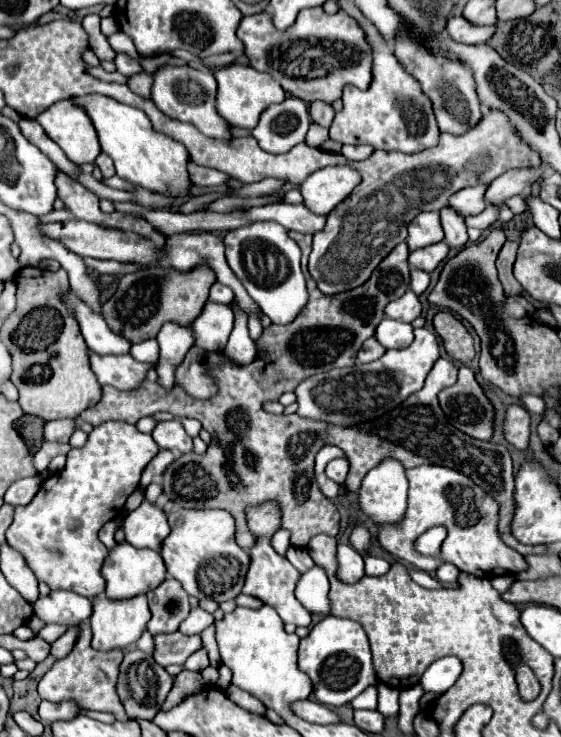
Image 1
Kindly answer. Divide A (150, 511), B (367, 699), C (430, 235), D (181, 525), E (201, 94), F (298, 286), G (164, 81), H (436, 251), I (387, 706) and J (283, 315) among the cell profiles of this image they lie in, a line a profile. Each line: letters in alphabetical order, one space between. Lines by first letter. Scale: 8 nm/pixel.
A
B
C
D
E G
F J
H
I

